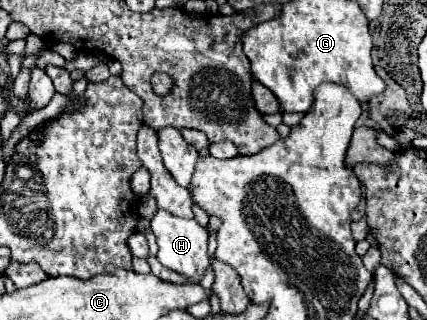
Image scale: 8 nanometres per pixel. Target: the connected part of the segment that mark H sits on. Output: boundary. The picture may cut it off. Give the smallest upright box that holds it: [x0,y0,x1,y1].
[152,208,210,282]

